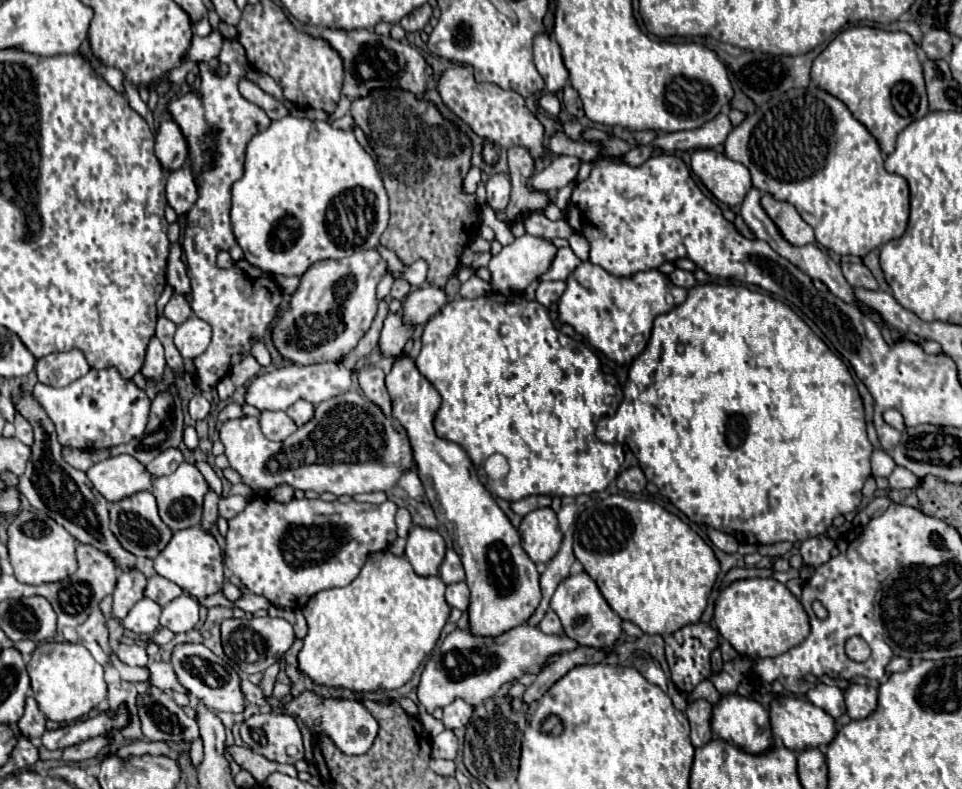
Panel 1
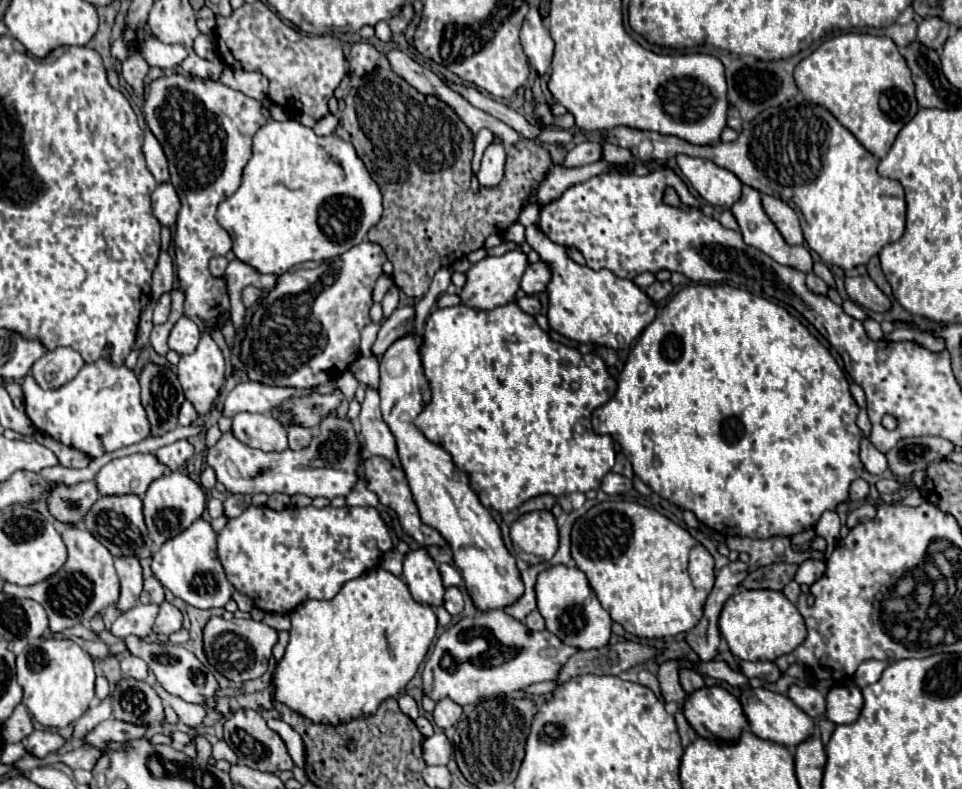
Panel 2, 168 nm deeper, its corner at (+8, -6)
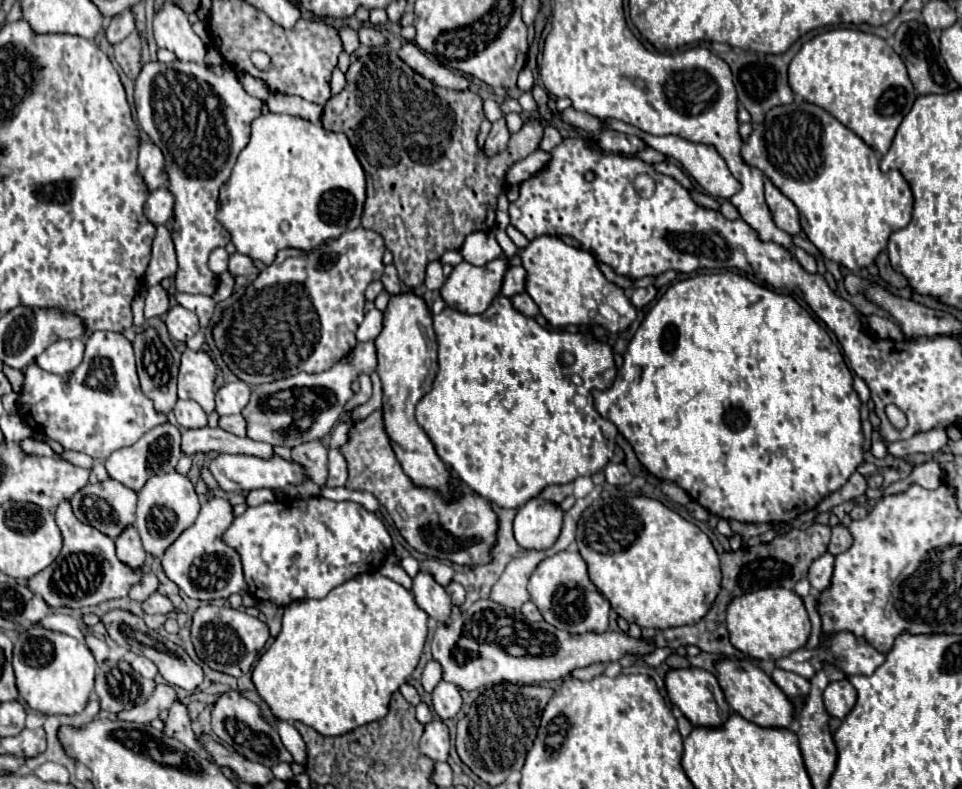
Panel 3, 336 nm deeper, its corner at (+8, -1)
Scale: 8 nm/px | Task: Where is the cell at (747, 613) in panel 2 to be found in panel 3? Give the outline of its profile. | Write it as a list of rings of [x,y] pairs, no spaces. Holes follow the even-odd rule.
[[[784,587],[758,589],[736,597],[726,611],[726,623],[732,645],[744,655],[758,661],[778,661],[802,649],[810,637],[810,619],[802,599]]]

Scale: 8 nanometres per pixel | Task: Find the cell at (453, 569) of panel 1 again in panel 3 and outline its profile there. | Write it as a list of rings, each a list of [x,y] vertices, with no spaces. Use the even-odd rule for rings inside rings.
[[[424,559],[424,561],[420,561],[420,569],[424,573],[430,573],[434,577],[434,581],[438,581],[442,587],[446,587],[452,581],[452,577],[454,577],[452,567],[444,565],[438,559]]]

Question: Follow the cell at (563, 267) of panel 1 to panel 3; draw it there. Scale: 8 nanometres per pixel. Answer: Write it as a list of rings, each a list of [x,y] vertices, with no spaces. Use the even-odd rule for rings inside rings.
[[[518,265],[518,267],[508,267],[506,271],[506,277],[502,281],[502,289],[500,289],[500,295],[504,297],[512,297],[516,293],[522,293],[524,291],[524,279],[526,279],[526,271]]]

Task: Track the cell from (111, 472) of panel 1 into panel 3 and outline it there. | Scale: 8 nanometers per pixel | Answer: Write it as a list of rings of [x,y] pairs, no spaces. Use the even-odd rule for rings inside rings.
[[[162,423],[156,425],[154,429],[150,429],[148,433],[144,433],[132,447],[124,447],[114,451],[108,459],[106,459],[106,469],[108,475],[116,481],[120,481],[122,485],[130,487],[132,491],[140,491],[144,487],[144,483],[152,477],[152,475],[162,475],[162,473],[170,473],[174,471],[178,459],[182,457],[182,449],[180,449],[180,429],[172,423]]]

